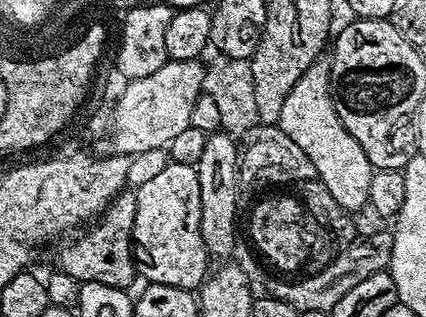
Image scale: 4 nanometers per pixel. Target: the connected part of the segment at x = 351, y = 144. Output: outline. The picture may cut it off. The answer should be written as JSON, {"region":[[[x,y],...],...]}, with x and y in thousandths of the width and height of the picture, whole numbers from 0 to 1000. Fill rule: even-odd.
{"region":[[[754,177],[709,227],[700,265],[681,278],[681,303],[671,303],[671,328],[662,328],[657,382],[653,388],[662,416],[728,492],[728,517],[737,517],[742,558],[756,580],[765,580],[775,618],[803,644],[803,656],[819,669],[838,669],[864,647],[869,618],[869,568],[873,565],[876,527],[850,479],[850,454],[812,416],[812,391],[793,379],[793,353],[784,353],[779,325],[779,281],[770,271],[770,227],[775,192]]]}

